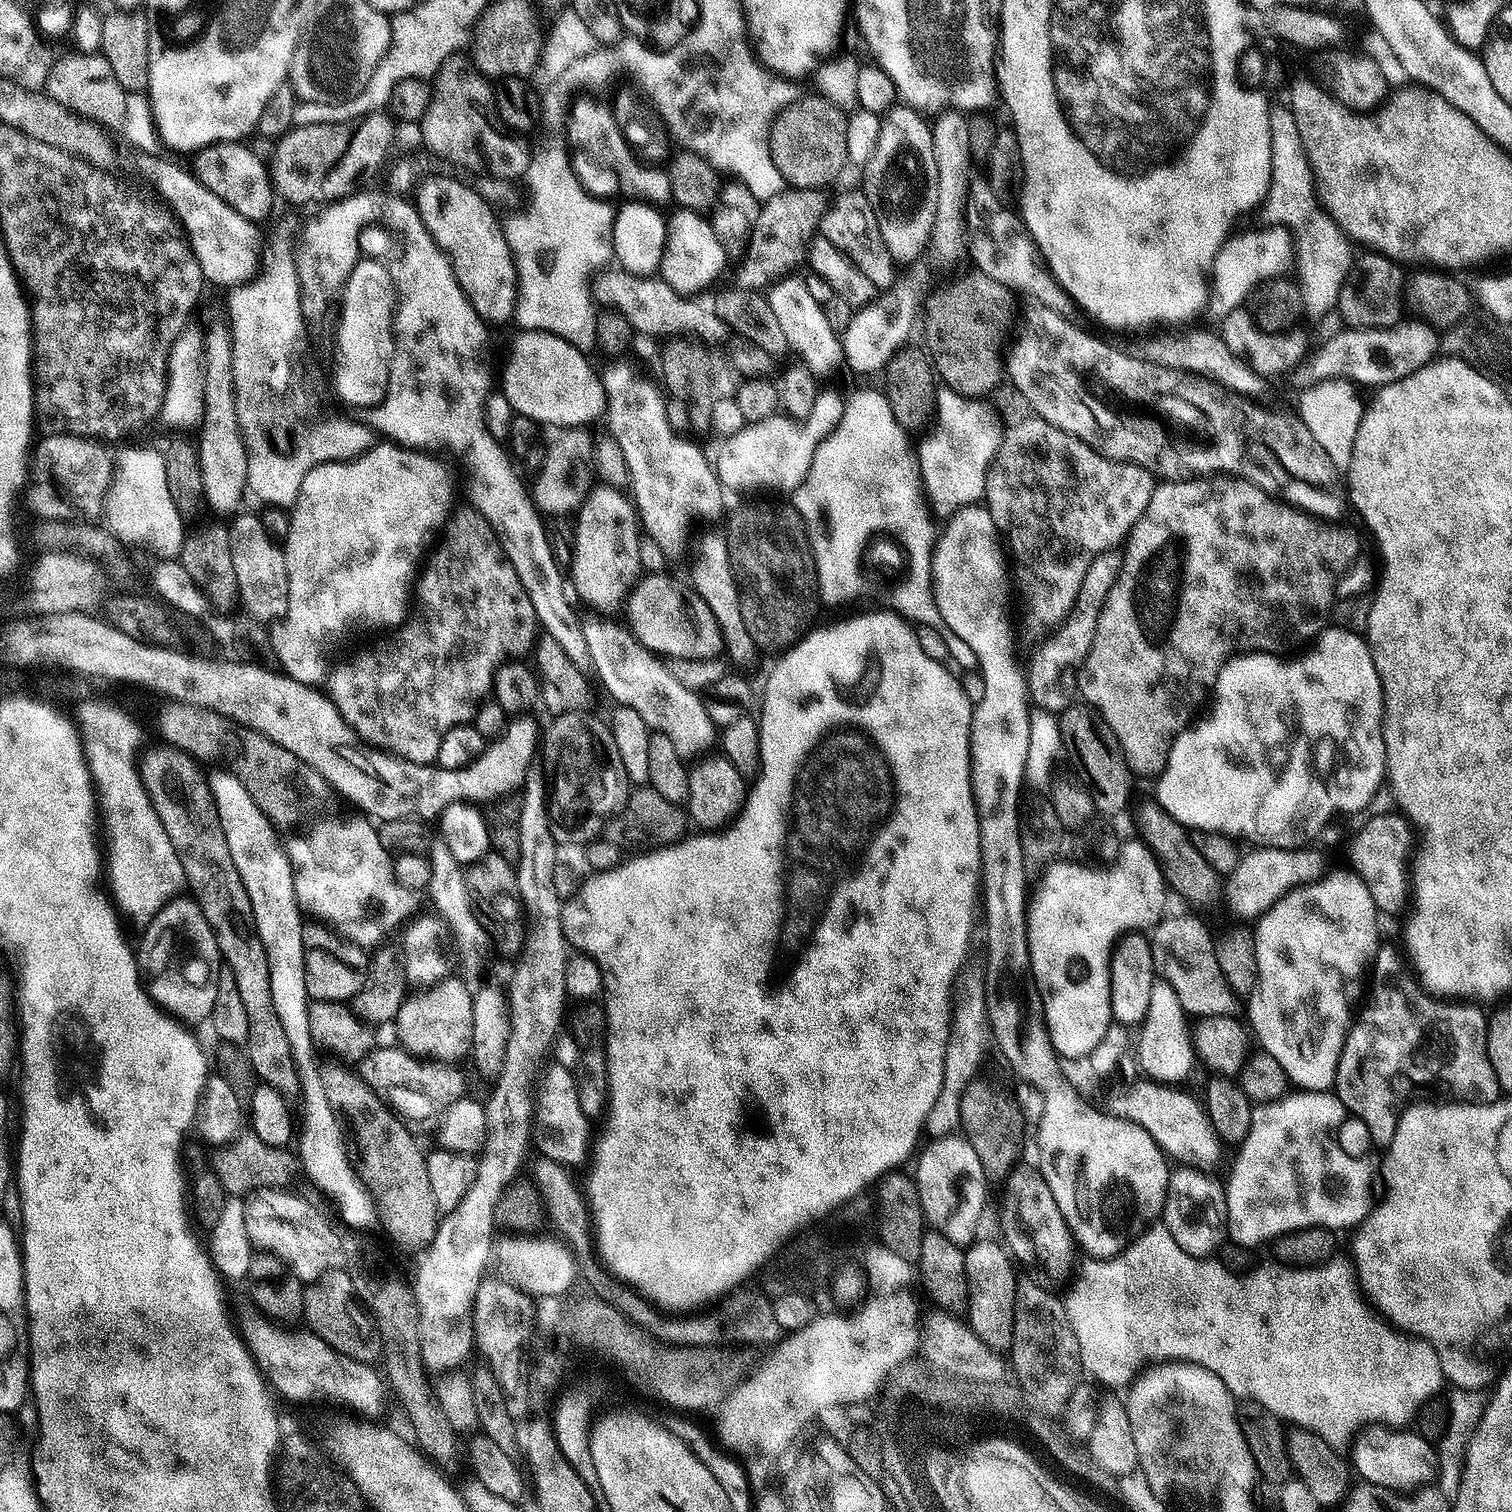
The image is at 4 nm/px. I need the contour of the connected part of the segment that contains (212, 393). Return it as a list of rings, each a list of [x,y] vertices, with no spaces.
[[[227,323],[212,324],[208,328],[208,333],[203,333],[202,359],[204,362],[204,416],[198,425],[200,440],[197,439],[195,445],[198,450],[200,465],[202,466],[204,503],[209,509],[212,507],[216,511],[213,513],[228,518],[241,511],[240,503],[243,502],[244,496],[246,497],[248,486],[248,455],[246,454],[246,446],[244,445],[244,436],[240,433],[240,422],[238,420],[238,410],[236,409],[237,389],[234,376],[232,334]]]

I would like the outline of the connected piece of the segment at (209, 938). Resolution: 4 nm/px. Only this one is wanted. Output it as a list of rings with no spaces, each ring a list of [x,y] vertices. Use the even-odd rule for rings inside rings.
[[[180,894],[176,899],[171,900],[143,929],[144,937],[138,944],[138,963],[143,979],[146,981],[148,995],[152,997],[155,1004],[170,1016],[185,1025],[200,1024],[211,1017],[214,1010],[214,998],[218,994],[218,978],[222,961],[218,942],[214,938],[214,930],[210,930],[210,922],[206,922],[206,914],[198,906],[198,902],[193,900],[191,895]]]

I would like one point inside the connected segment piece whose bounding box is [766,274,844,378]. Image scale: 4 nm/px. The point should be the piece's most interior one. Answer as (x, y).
(808, 332)

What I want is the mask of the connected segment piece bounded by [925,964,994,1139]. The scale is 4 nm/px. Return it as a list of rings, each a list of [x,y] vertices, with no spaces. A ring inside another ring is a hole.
[[[977,964],[963,977],[960,991],[953,1007],[951,1036],[947,1042],[946,1058],[943,1062],[942,1088],[938,1099],[927,1115],[925,1133],[932,1138],[940,1139],[957,1133],[961,1122],[961,1100],[966,1086],[977,1077],[977,1072],[994,1044],[992,1023],[989,1020],[985,998],[985,972],[983,965]]]

